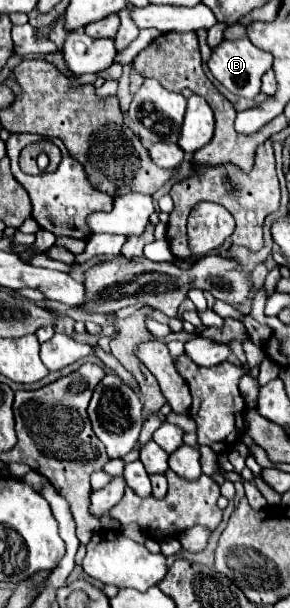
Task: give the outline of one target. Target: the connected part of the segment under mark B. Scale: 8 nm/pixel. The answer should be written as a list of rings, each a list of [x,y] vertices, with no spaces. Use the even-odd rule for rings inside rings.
[[[241,37],[241,39],[233,39],[233,41],[227,41],[223,39],[211,53],[209,61],[209,71],[213,73],[213,77],[225,85],[231,93],[235,95],[241,95],[241,97],[255,97],[261,89],[261,75],[271,69],[273,65],[273,55],[271,53],[265,53],[263,49],[255,47],[247,37]]]

